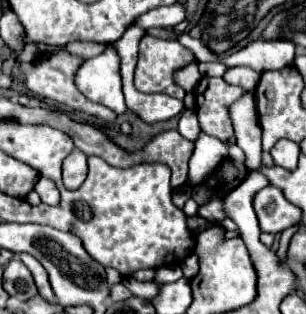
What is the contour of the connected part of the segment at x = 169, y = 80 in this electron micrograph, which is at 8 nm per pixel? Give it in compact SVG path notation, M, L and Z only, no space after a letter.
M144 36L140 40L134 86L138 92L162 92L182 100L186 92L176 84L174 72L194 60L194 54L180 42L166 42Z

